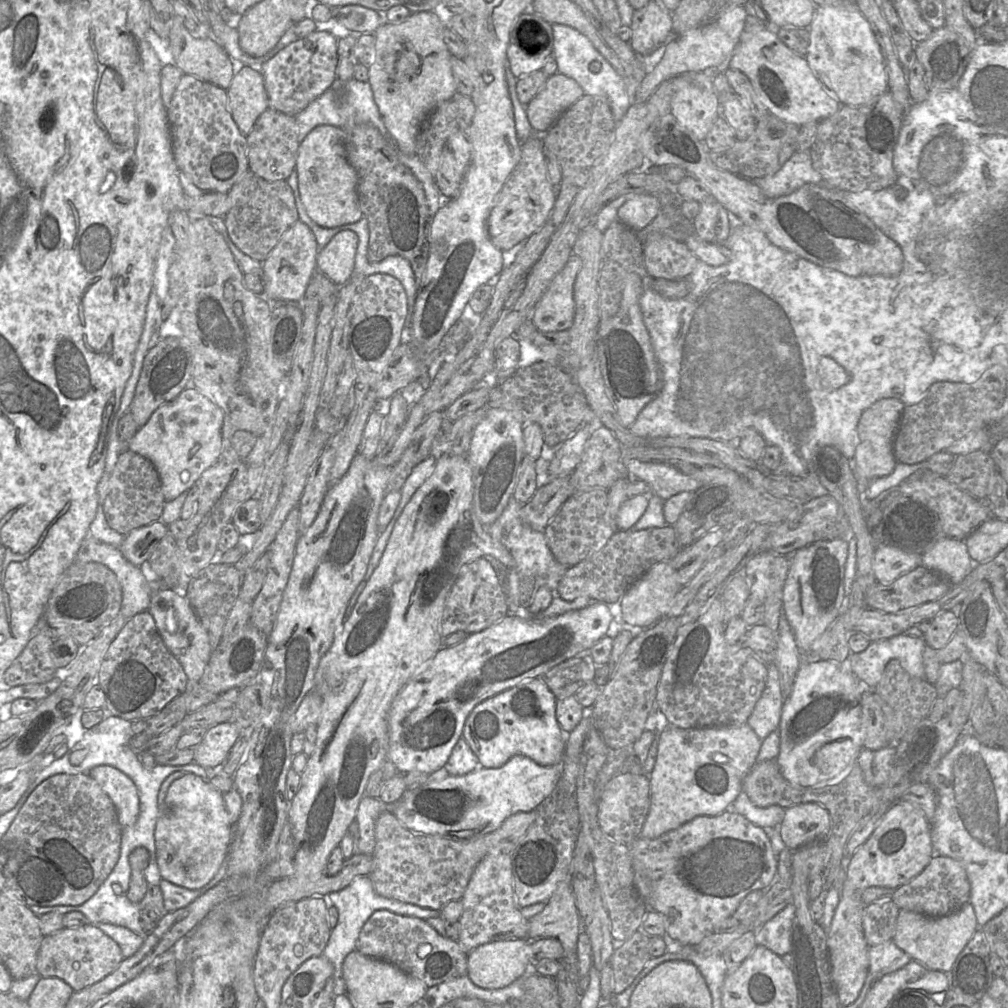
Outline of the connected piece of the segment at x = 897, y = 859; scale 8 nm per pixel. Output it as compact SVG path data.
M899 801L889 808L868 840L850 856L841 900L827 931L832 977L841 1006L855 1002L869 969L870 947L863 931L863 891L876 886L896 889L906 884L924 870L934 854L930 821L920 808Z

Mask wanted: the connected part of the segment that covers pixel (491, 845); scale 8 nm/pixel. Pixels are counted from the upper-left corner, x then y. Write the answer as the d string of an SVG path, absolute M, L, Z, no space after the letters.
M534 810L517 812L490 833L456 841L413 832L392 811L384 811L376 821L373 865L369 878L381 896L440 911L450 901L461 899L475 867L486 855L511 855L535 818Z

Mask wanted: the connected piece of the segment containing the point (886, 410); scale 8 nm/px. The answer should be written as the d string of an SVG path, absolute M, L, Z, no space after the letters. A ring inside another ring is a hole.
M884 398L862 413L857 426L858 443L852 460L854 475L861 489L871 480L887 476L894 470L897 460L893 453L893 439L905 406L897 398Z

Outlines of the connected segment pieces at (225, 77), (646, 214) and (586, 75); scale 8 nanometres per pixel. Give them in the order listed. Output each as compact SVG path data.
M174 14L168 41L174 63L184 74L196 76L224 90L229 88L235 74L234 65L230 56L213 37L193 37L182 23L182 18Z
M634 194L620 206L618 217L631 230L639 232L656 218L660 210L660 201L653 194Z
M552 24L553 56L558 73L575 80L585 94L603 96L608 100L615 123L619 122L632 105L629 84L600 54L591 41L578 30L563 24Z

